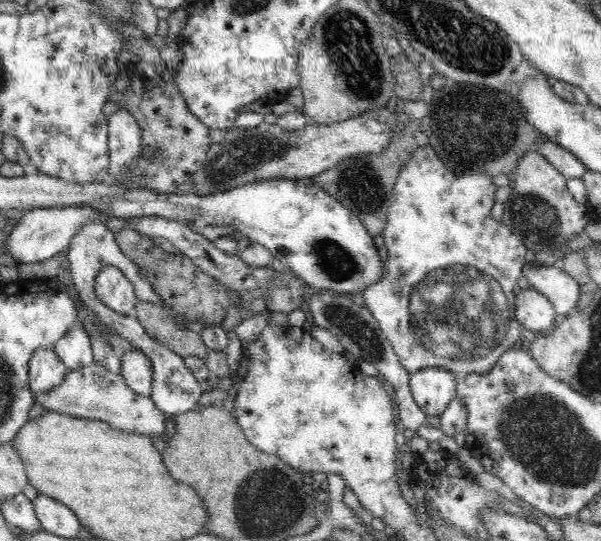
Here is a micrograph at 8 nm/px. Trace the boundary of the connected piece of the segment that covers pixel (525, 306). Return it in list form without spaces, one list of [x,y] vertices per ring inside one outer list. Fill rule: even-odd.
[[[532,288],[516,295],[515,318],[526,330],[544,334],[556,324],[557,314],[550,299]]]

